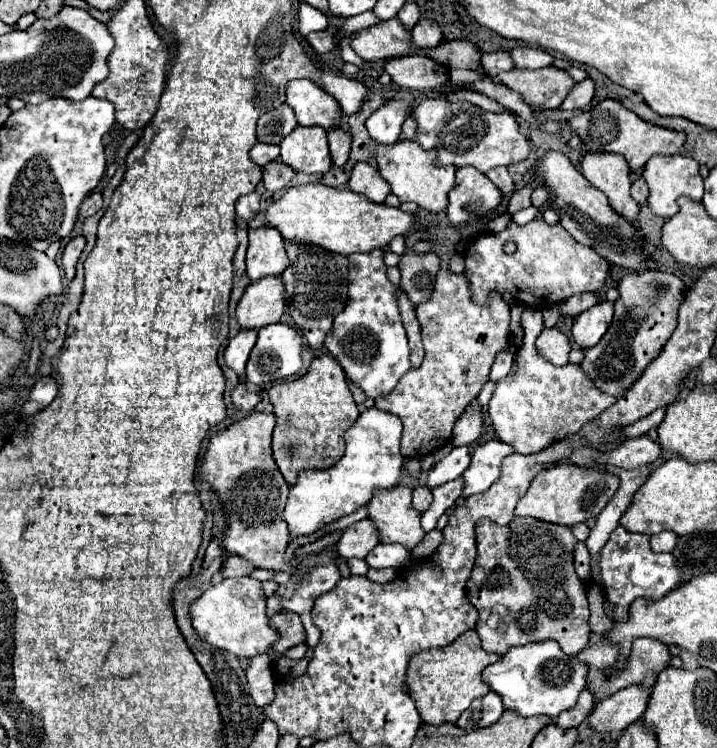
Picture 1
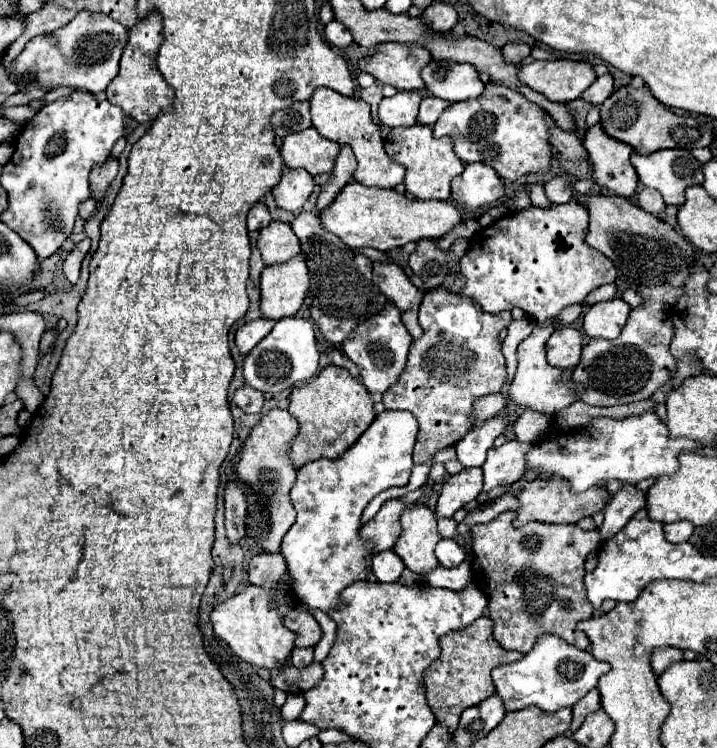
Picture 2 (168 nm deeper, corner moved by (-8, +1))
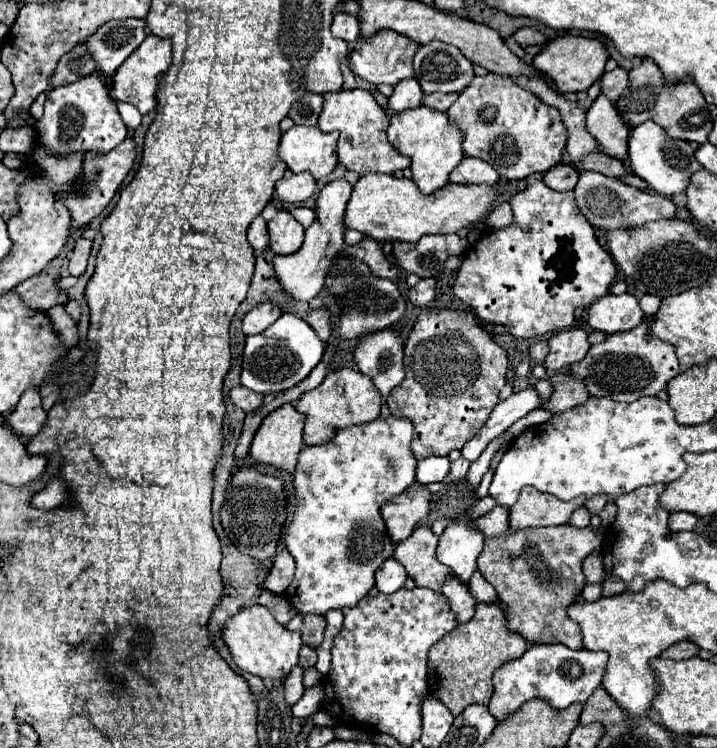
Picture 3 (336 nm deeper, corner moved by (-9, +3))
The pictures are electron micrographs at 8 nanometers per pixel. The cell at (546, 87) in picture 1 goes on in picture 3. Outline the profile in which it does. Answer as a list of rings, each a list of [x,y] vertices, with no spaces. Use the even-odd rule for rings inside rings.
[[[567,34],[549,42],[547,48],[533,58],[533,68],[537,68],[537,72],[555,82],[555,90],[559,94],[569,94],[569,92],[583,92],[591,84],[595,84],[603,76],[605,62],[607,62],[607,50],[601,42],[593,38]]]

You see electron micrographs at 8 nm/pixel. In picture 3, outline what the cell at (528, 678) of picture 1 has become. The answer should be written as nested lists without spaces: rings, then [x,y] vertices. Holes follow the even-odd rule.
[[[535,644],[521,658],[505,662],[505,666],[495,670],[495,694],[489,702],[489,710],[495,714],[497,722],[501,722],[531,698],[547,700],[555,710],[567,708],[573,702],[585,702],[593,690],[601,686],[607,660],[607,652],[591,652],[585,648],[571,650],[563,644]]]

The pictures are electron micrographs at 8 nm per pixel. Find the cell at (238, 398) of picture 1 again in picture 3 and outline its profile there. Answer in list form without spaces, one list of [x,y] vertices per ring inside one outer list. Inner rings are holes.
[[[235,386],[229,392],[229,398],[243,412],[255,412],[263,404],[263,394],[257,394],[257,392],[253,392],[253,390],[245,388],[245,386]]]

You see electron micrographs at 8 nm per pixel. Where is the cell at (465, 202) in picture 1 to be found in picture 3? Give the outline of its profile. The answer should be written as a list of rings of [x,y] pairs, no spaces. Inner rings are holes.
[[[463,158],[461,164],[451,172],[449,182],[453,184],[485,184],[485,186],[495,186],[499,184],[499,174],[487,164],[477,158]]]

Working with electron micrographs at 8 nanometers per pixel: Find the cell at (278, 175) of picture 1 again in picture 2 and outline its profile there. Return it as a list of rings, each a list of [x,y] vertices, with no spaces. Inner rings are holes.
[[[296,168],[296,170],[288,170],[282,174],[282,180],[272,190],[272,194],[276,198],[276,204],[282,210],[296,212],[308,200],[308,196],[312,194],[312,188],[314,188],[314,178],[302,168]]]

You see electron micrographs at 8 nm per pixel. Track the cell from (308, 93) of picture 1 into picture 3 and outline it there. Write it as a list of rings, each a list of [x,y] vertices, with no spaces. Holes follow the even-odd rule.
[[[341,90],[341,92],[327,92],[323,94],[323,110],[319,114],[321,130],[339,130],[337,154],[339,162],[361,176],[369,172],[379,174],[395,174],[409,168],[409,158],[399,154],[391,142],[387,140],[387,126],[389,118],[385,110],[375,102],[375,98],[367,90]]]

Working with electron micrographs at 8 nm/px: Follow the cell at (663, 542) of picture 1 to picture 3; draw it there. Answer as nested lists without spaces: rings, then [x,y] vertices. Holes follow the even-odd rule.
[[[689,512],[669,514],[669,530],[671,532],[689,532],[689,530],[693,530],[695,522],[697,522],[697,516],[693,516]]]

